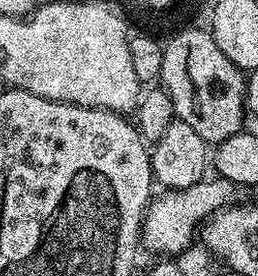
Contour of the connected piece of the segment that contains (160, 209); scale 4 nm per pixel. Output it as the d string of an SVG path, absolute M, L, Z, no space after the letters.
M206 178L195 186L187 186L178 192L162 191L145 209L145 220L141 224L141 244L149 252L158 252L161 258L173 258L188 246L198 235L199 229L214 212L228 208L234 203L235 185L220 178Z

